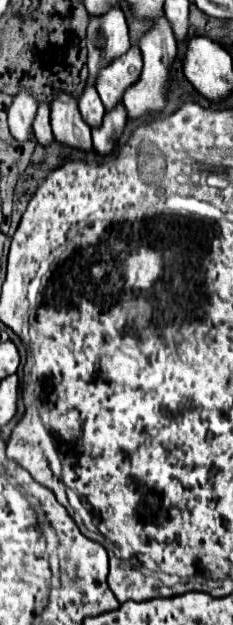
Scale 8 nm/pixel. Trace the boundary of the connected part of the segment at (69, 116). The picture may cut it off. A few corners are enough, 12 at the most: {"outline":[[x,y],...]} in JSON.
{"outline":[[63,92],[51,104],[57,142],[93,152],[91,128]]}

